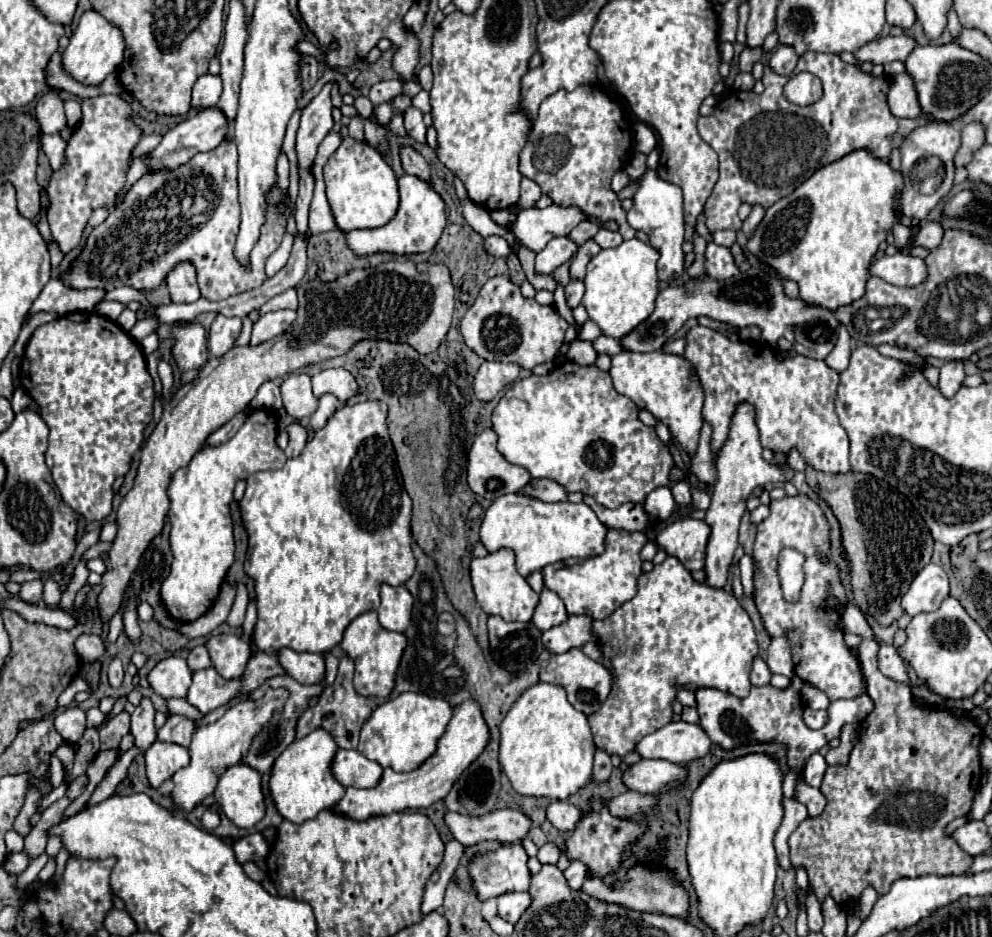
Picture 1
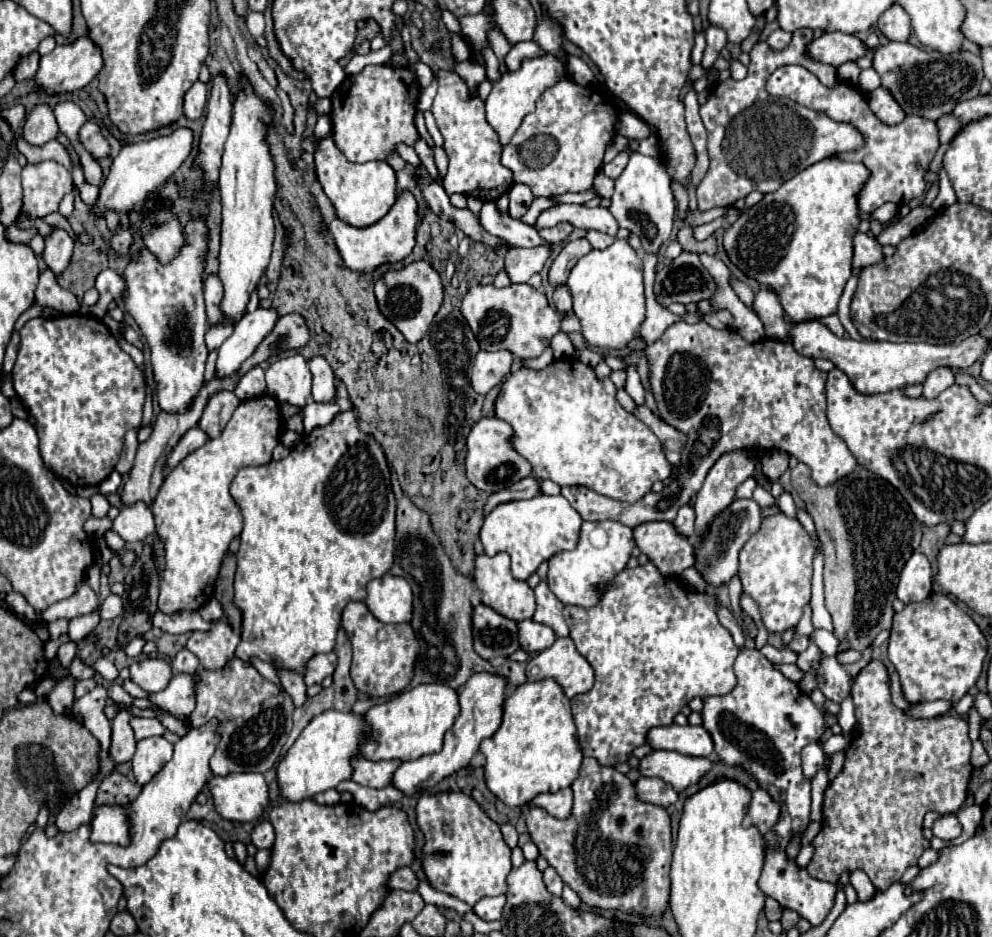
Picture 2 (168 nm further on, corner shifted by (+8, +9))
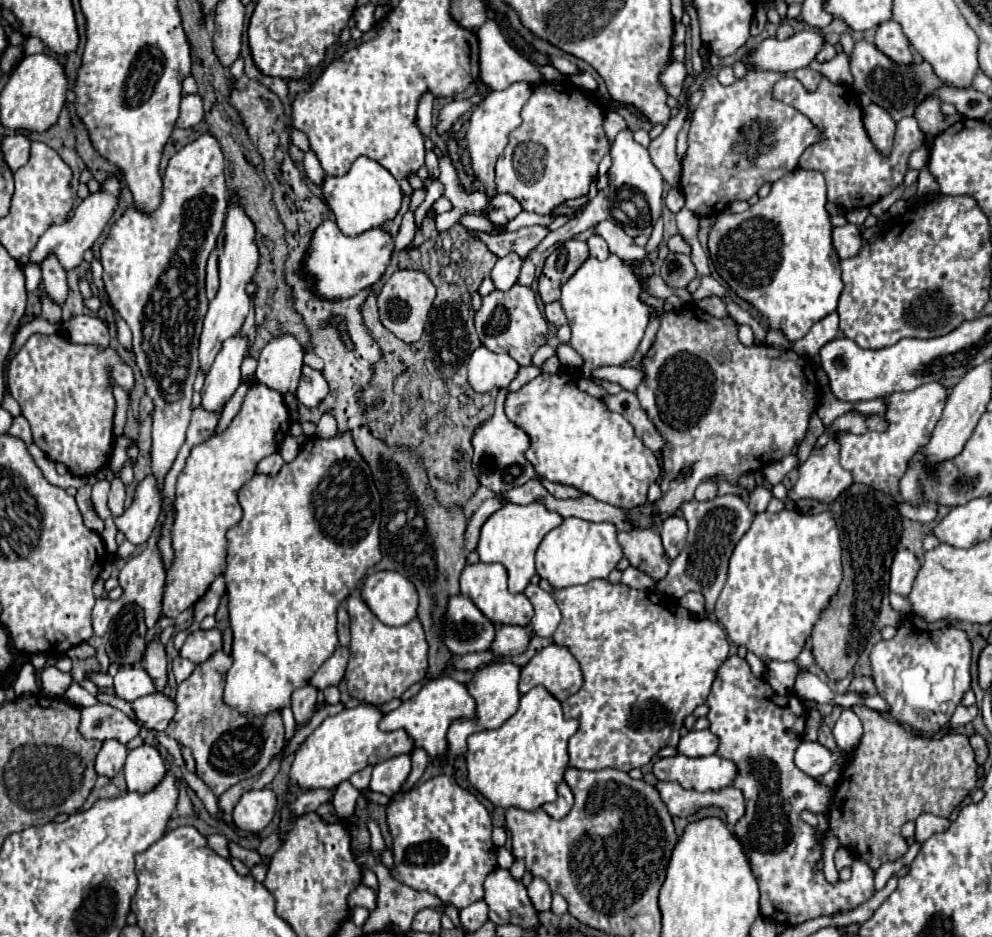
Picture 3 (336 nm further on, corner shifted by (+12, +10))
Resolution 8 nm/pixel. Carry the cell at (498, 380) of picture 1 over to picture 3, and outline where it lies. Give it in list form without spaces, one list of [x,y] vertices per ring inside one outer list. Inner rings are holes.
[[[480,346],[468,360],[468,381],[476,392],[506,388],[514,380],[518,368],[518,362],[510,354],[496,354]]]

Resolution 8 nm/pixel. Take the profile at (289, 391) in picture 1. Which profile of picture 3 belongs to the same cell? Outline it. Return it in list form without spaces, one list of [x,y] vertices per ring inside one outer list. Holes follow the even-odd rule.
[[[282,334],[270,340],[258,358],[258,370],[256,370],[258,382],[266,384],[268,388],[280,394],[296,392],[304,364],[302,356],[304,348],[298,344],[294,336]]]

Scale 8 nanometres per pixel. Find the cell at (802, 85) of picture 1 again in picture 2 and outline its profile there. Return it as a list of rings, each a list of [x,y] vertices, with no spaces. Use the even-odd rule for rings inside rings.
[[[786,65],[776,69],[766,85],[768,93],[774,97],[788,97],[808,109],[826,113],[834,121],[850,123],[864,135],[864,145],[856,151],[840,153],[836,155],[842,161],[858,161],[866,165],[870,171],[868,181],[858,193],[858,209],[872,213],[880,205],[892,201],[896,205],[908,205],[914,199],[920,199],[926,189],[924,181],[924,169],[928,169],[930,159],[934,157],[938,149],[938,135],[936,135],[936,123],[922,119],[918,115],[908,115],[902,123],[888,127],[876,119],[876,115],[870,111],[864,95],[844,81],[836,83],[834,87],[822,85],[816,75],[812,75],[808,69],[798,65]]]

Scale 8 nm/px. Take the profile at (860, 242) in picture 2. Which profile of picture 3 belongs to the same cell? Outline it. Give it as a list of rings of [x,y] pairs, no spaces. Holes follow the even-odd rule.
[[[854,224],[834,228],[832,240],[834,240],[834,248],[836,248],[836,252],[838,252],[838,256],[842,260],[854,258],[862,250],[862,238],[860,238],[860,232],[858,232],[858,228]]]

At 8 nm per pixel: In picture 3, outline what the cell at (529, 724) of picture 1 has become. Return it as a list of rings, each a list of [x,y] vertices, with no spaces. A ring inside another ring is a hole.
[[[544,686],[520,696],[520,706],[500,728],[476,732],[468,738],[468,780],[494,806],[536,810],[558,798],[558,784],[568,768],[568,740],[578,722],[564,718],[562,706]]]

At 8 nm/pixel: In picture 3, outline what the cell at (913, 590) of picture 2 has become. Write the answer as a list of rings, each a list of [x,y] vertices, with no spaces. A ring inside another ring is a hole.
[[[906,548],[898,550],[890,568],[890,590],[900,596],[908,596],[918,570],[920,570],[918,558]]]

